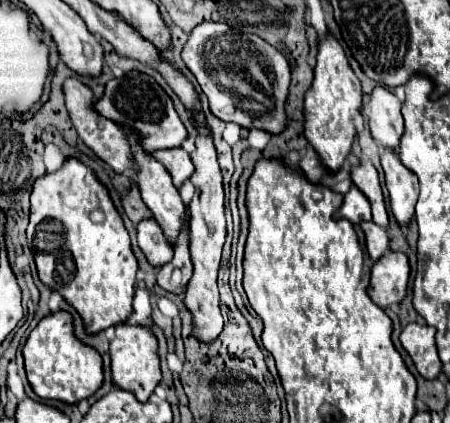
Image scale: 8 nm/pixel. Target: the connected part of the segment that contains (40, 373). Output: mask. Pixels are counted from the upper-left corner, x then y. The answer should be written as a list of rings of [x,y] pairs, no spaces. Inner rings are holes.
[[[57,311],[43,317],[27,337],[23,357],[27,379],[41,399],[77,403],[93,395],[103,383],[103,359],[95,347],[77,339],[69,311]]]

